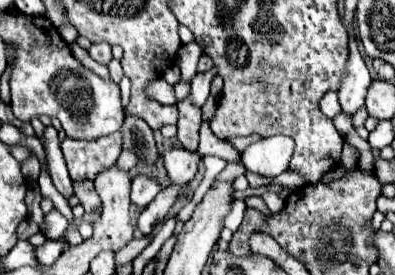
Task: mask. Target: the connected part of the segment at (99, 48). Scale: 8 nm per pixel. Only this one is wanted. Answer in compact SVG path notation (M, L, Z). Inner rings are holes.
M102 42L102 44L92 44L92 48L88 50L88 54L90 54L96 62L100 62L100 64L104 64L104 66L112 60L112 50L110 50L110 44L106 44L106 42Z

